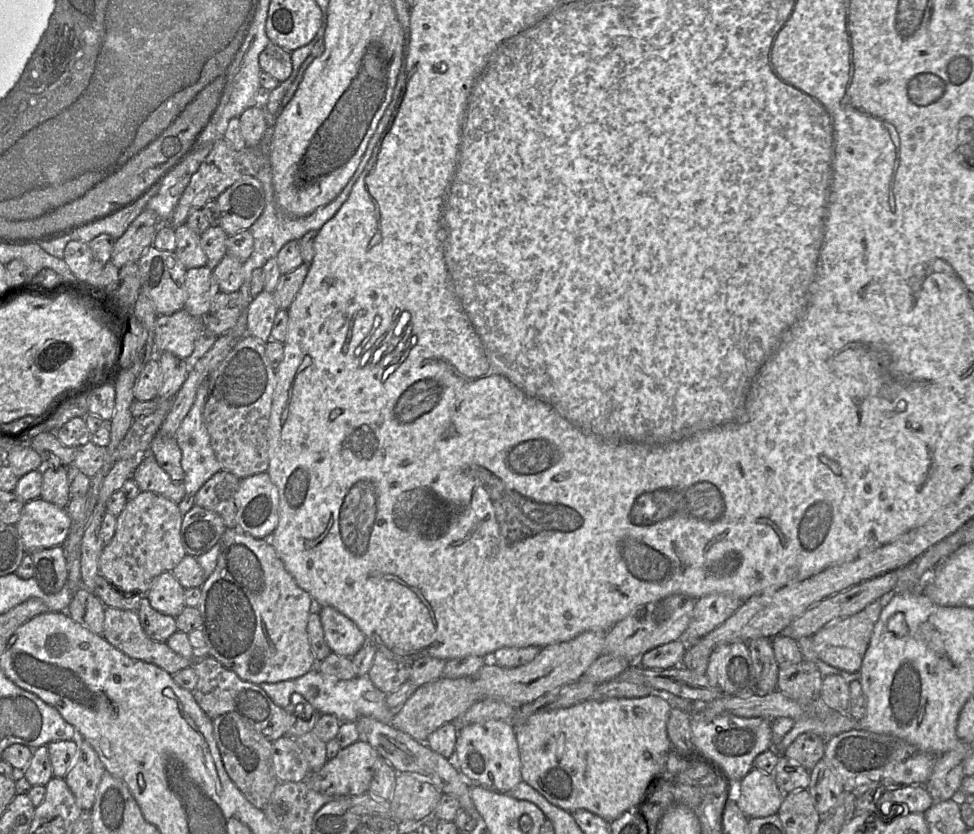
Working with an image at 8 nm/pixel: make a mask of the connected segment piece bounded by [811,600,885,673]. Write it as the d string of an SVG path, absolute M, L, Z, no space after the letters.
M874 601L860 612L835 620L816 632L812 638L815 654L825 663L849 673L859 672L870 644L871 635L885 601Z

